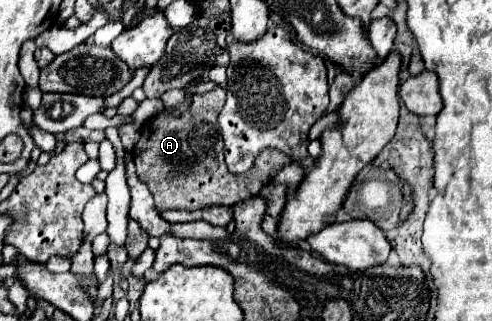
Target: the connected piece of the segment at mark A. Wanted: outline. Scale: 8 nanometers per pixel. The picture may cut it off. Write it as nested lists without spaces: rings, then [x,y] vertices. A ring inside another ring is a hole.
[[[215,85],[209,93],[193,95],[191,105],[183,115],[175,117],[163,113],[153,117],[141,129],[141,139],[131,155],[137,177],[149,187],[159,213],[167,209],[195,211],[209,205],[237,205],[245,199],[253,199],[277,175],[277,171],[281,171],[281,167],[291,163],[289,155],[269,148],[261,151],[249,173],[239,177],[227,171],[221,131],[217,127],[217,115],[223,109],[225,95],[225,87]]]

